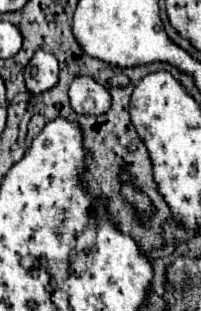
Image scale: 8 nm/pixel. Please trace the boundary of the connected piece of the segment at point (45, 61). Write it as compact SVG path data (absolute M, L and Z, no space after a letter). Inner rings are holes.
M37 50L25 68L27 90L35 96L51 90L59 82L57 58L45 50Z

